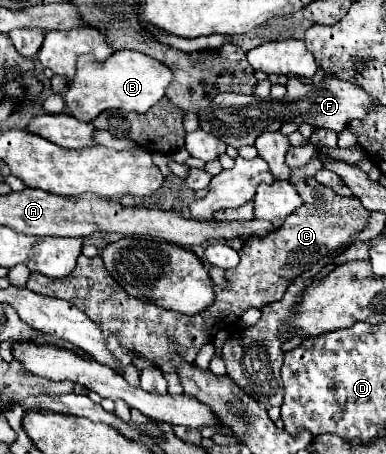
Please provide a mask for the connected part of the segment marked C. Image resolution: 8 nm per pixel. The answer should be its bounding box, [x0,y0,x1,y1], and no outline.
[27,176,369,372]

